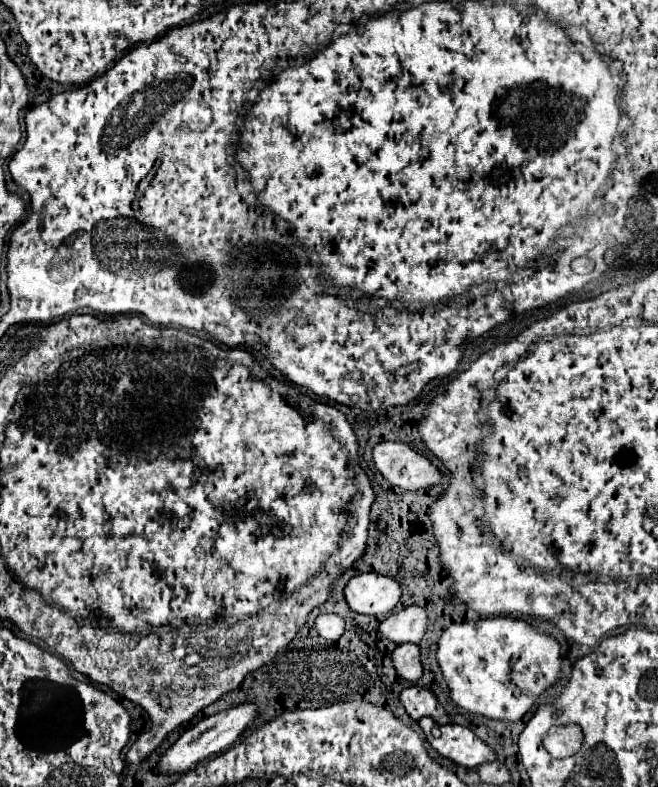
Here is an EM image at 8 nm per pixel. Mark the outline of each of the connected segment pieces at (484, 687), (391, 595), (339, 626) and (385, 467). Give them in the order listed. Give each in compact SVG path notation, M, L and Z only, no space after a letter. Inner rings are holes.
M510 617L453 623L438 639L436 661L460 709L506 723L522 719L536 699L558 683L562 665L560 645L552 637ZM506 661L514 663L506 667Z
M376 573L354 575L344 587L348 607L356 613L374 617L386 617L400 601L400 595L402 589L392 577Z
M318 615L314 627L324 639L334 641L344 633L344 619L338 615Z
M380 441L374 451L376 469L392 483L402 489L426 491L430 485L440 483L442 473L422 455L412 451L406 443Z

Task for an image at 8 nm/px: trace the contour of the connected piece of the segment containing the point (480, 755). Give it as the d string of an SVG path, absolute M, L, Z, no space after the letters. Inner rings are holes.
M424 717L418 721L418 725L422 727L432 749L438 755L442 755L444 759L450 759L450 761L464 765L464 767L470 767L470 769L478 767L486 761L496 759L494 751L484 741L480 741L468 727L448 723L448 725L440 727L440 737L434 737L432 733L426 733L426 719Z

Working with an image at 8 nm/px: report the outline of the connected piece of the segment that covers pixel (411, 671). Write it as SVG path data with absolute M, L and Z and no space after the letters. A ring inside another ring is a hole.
M402 643L392 651L392 665L396 673L414 683L422 677L422 665L420 665L420 649L414 643Z

